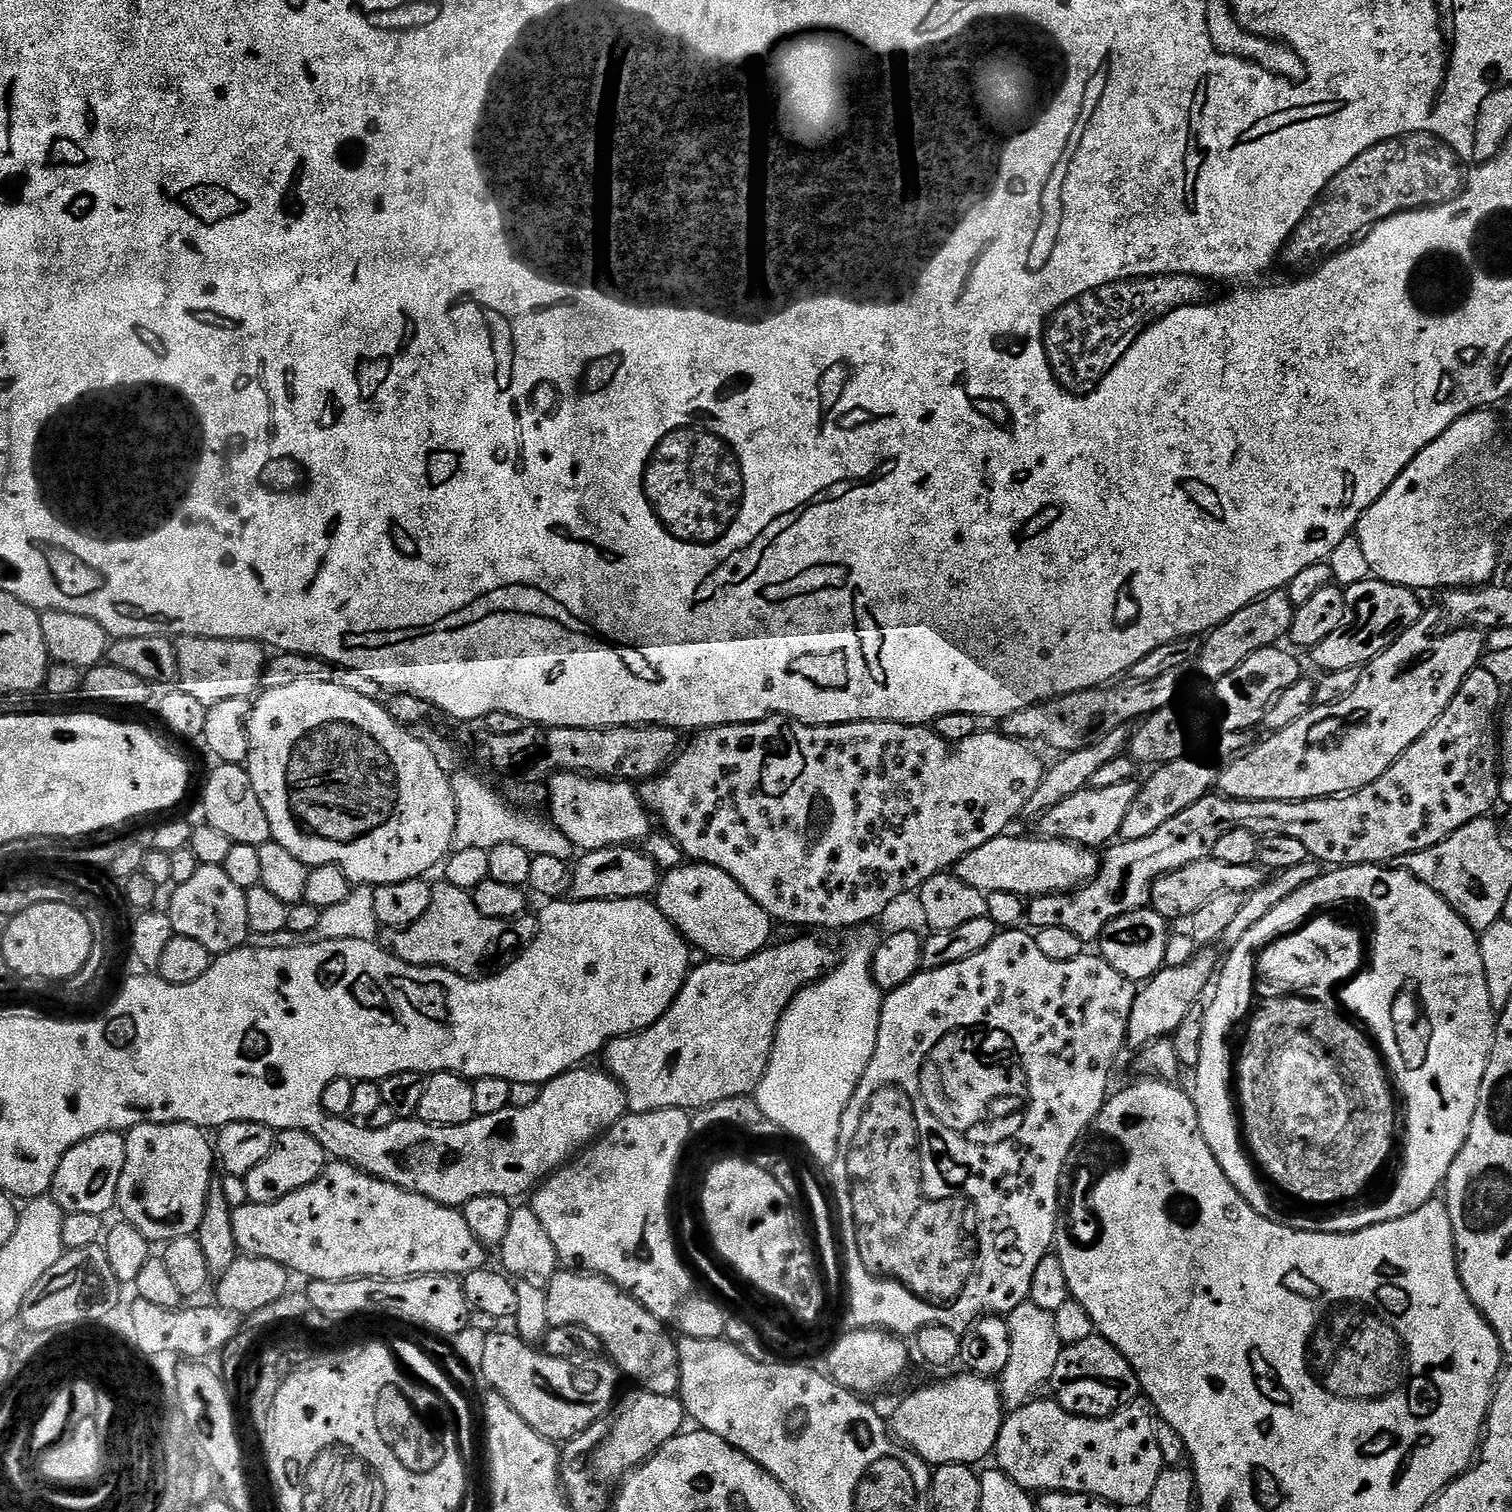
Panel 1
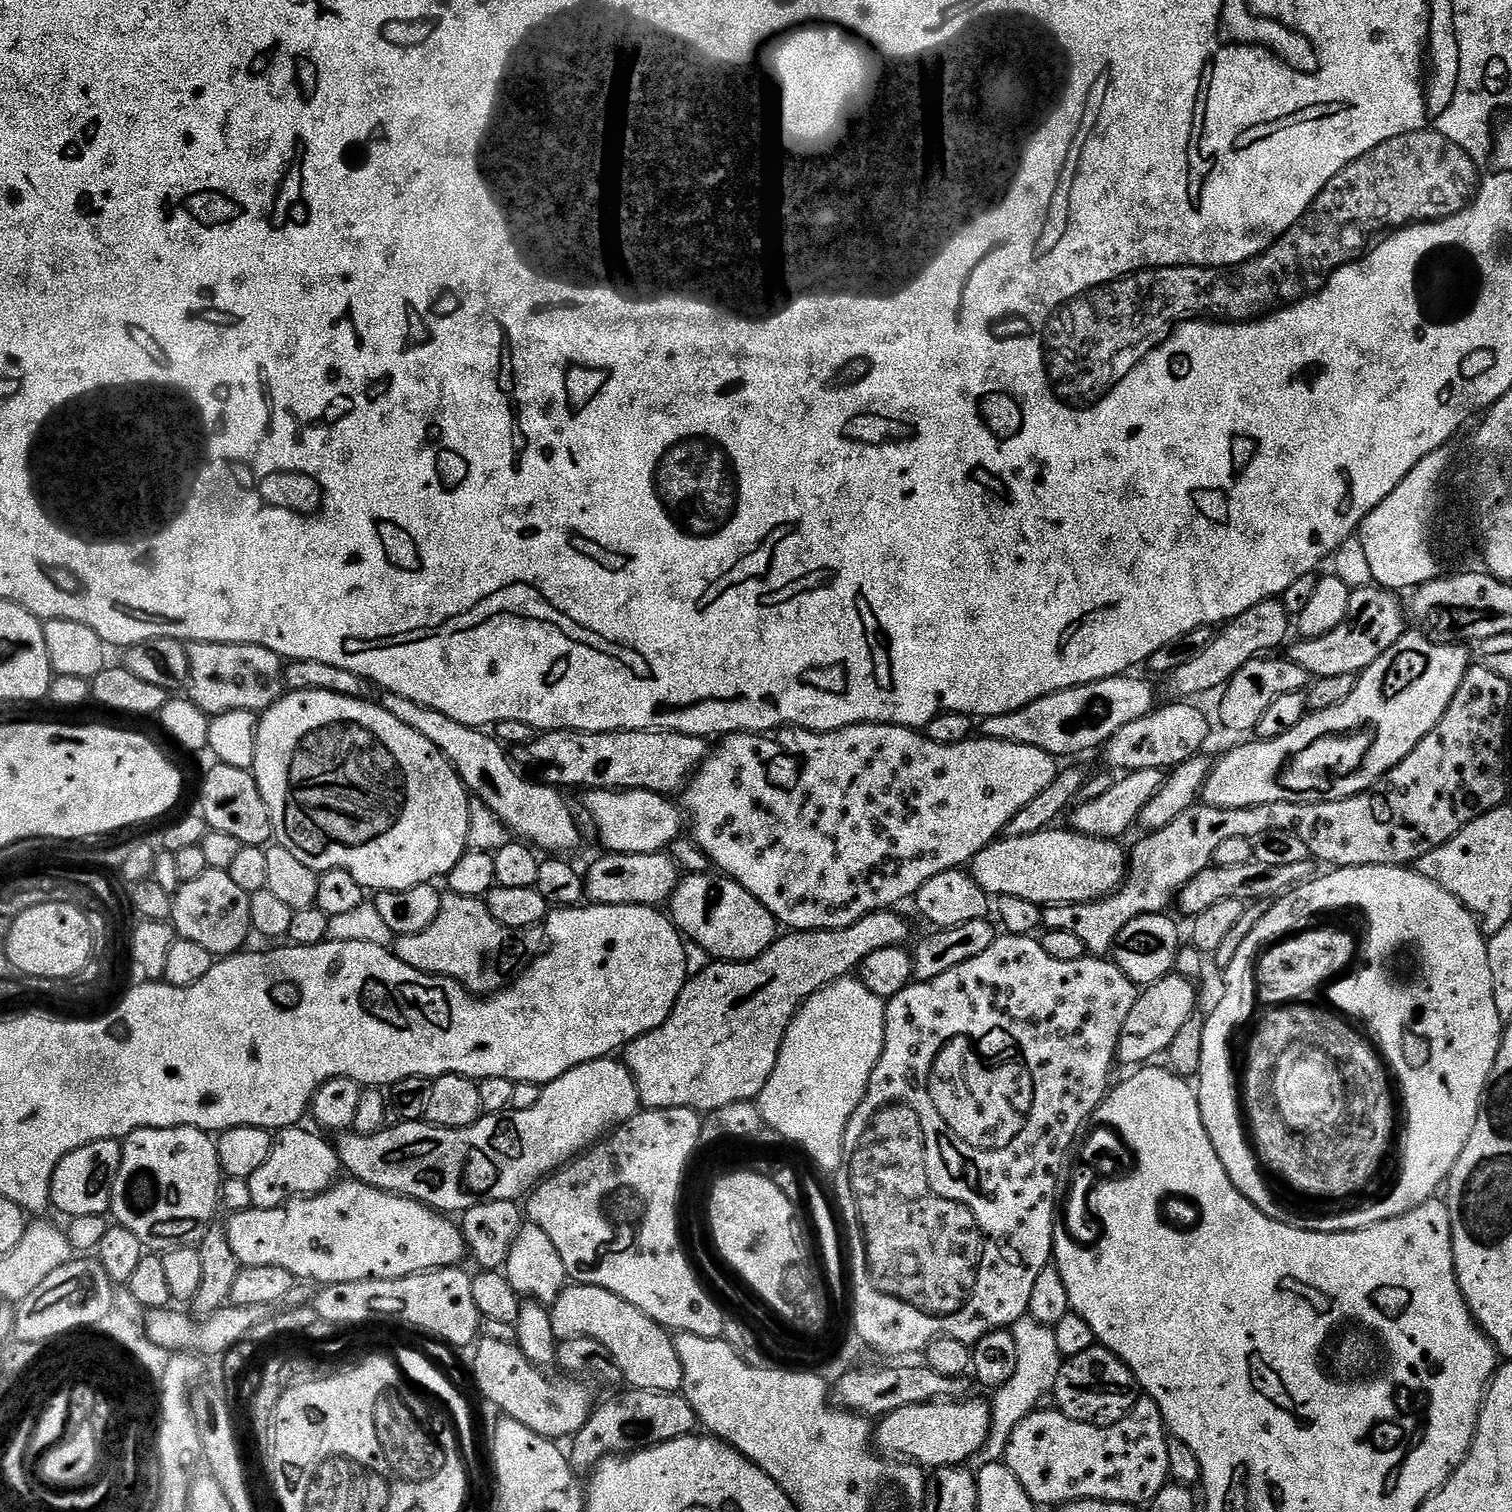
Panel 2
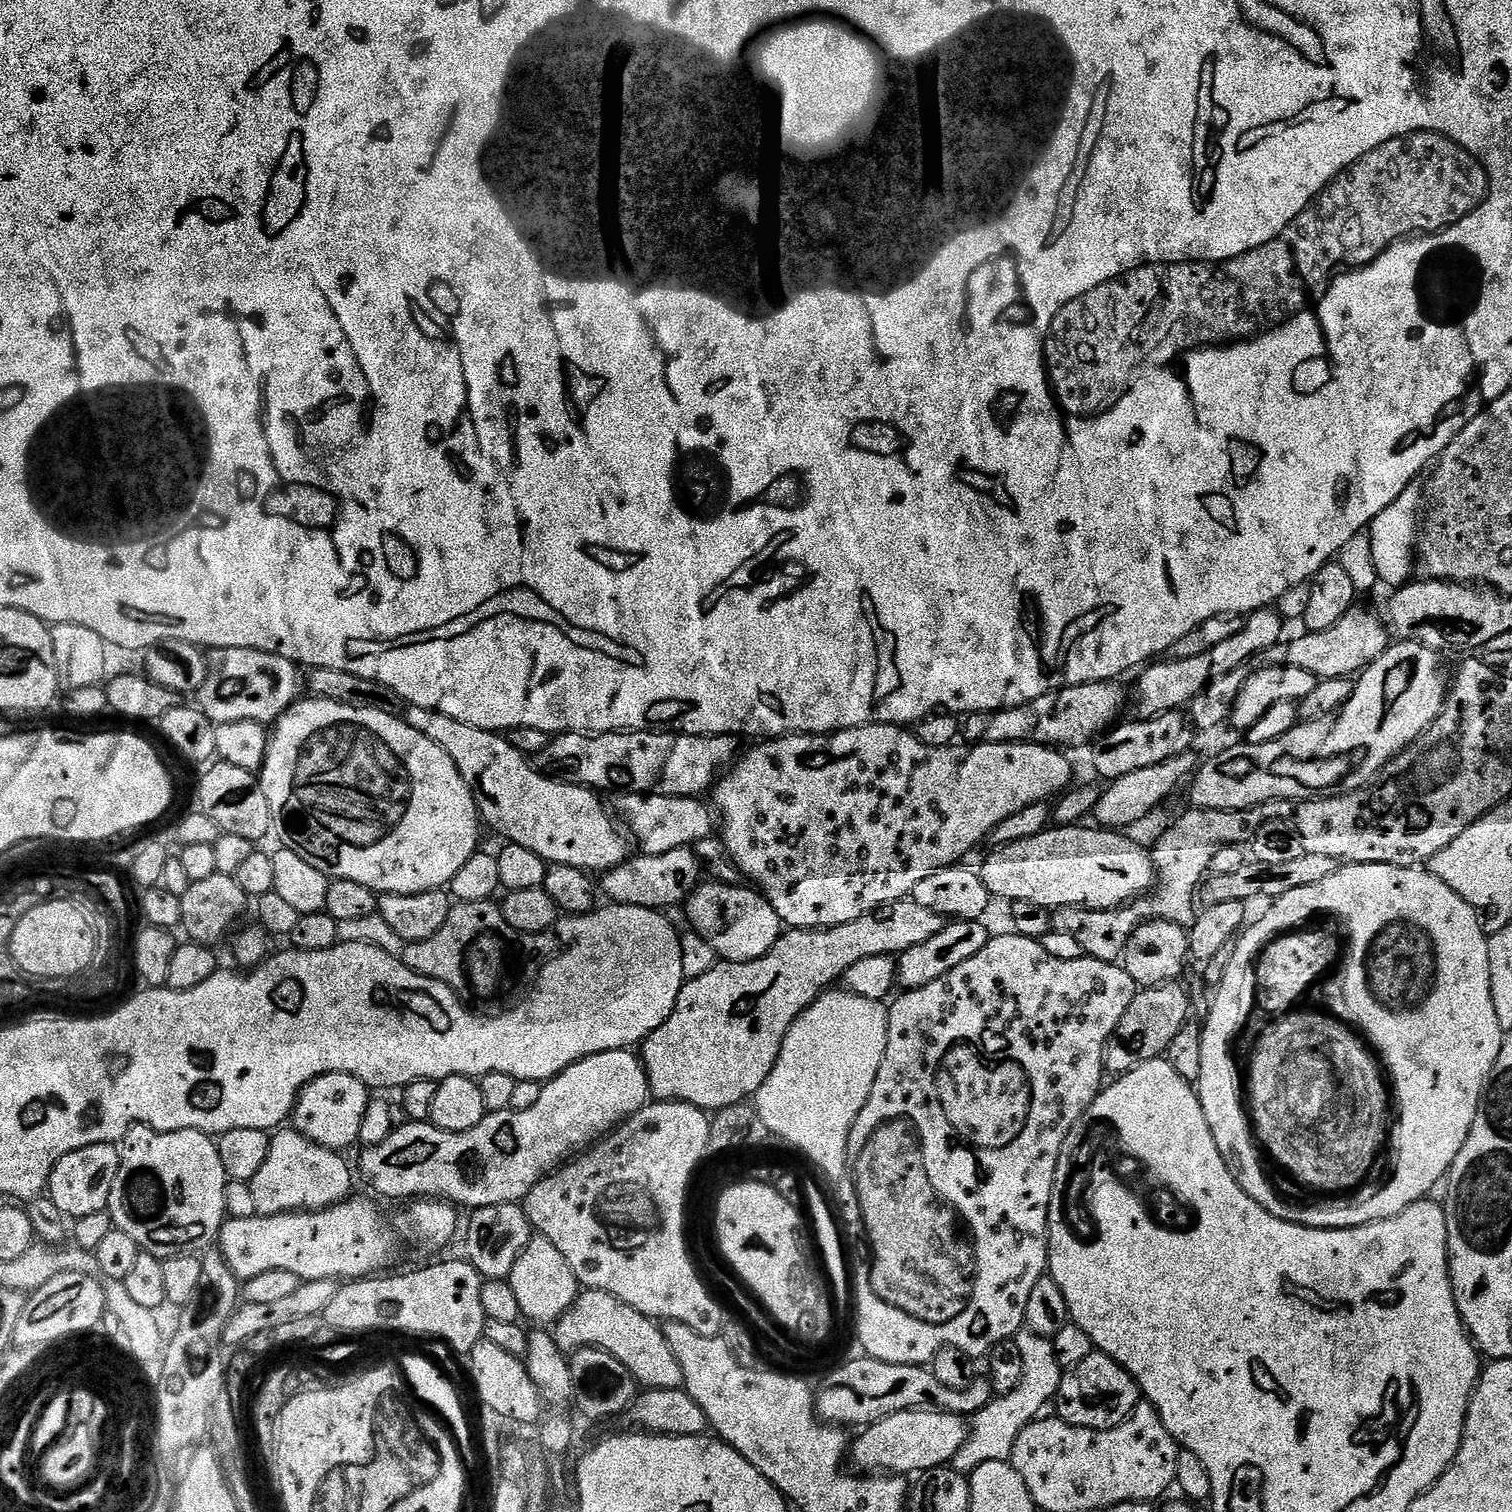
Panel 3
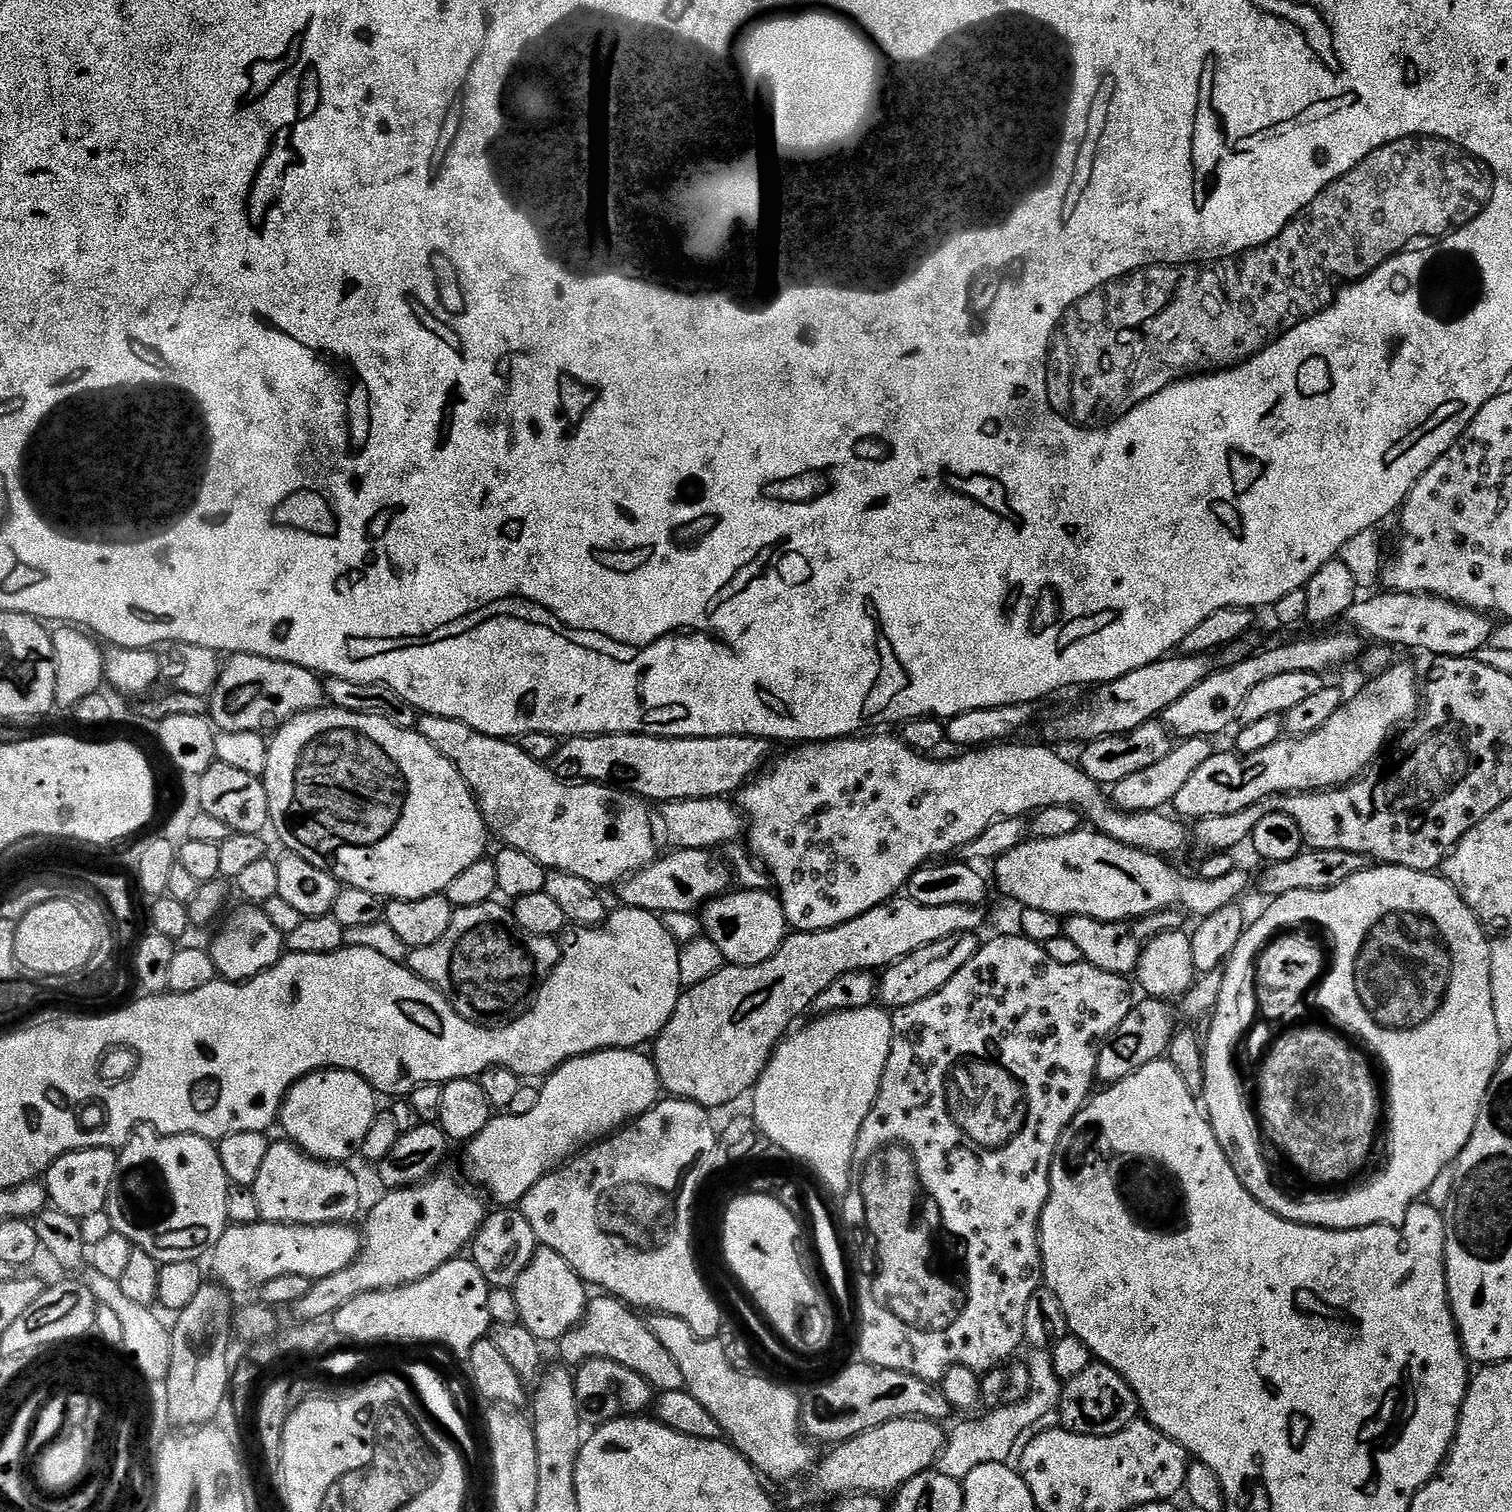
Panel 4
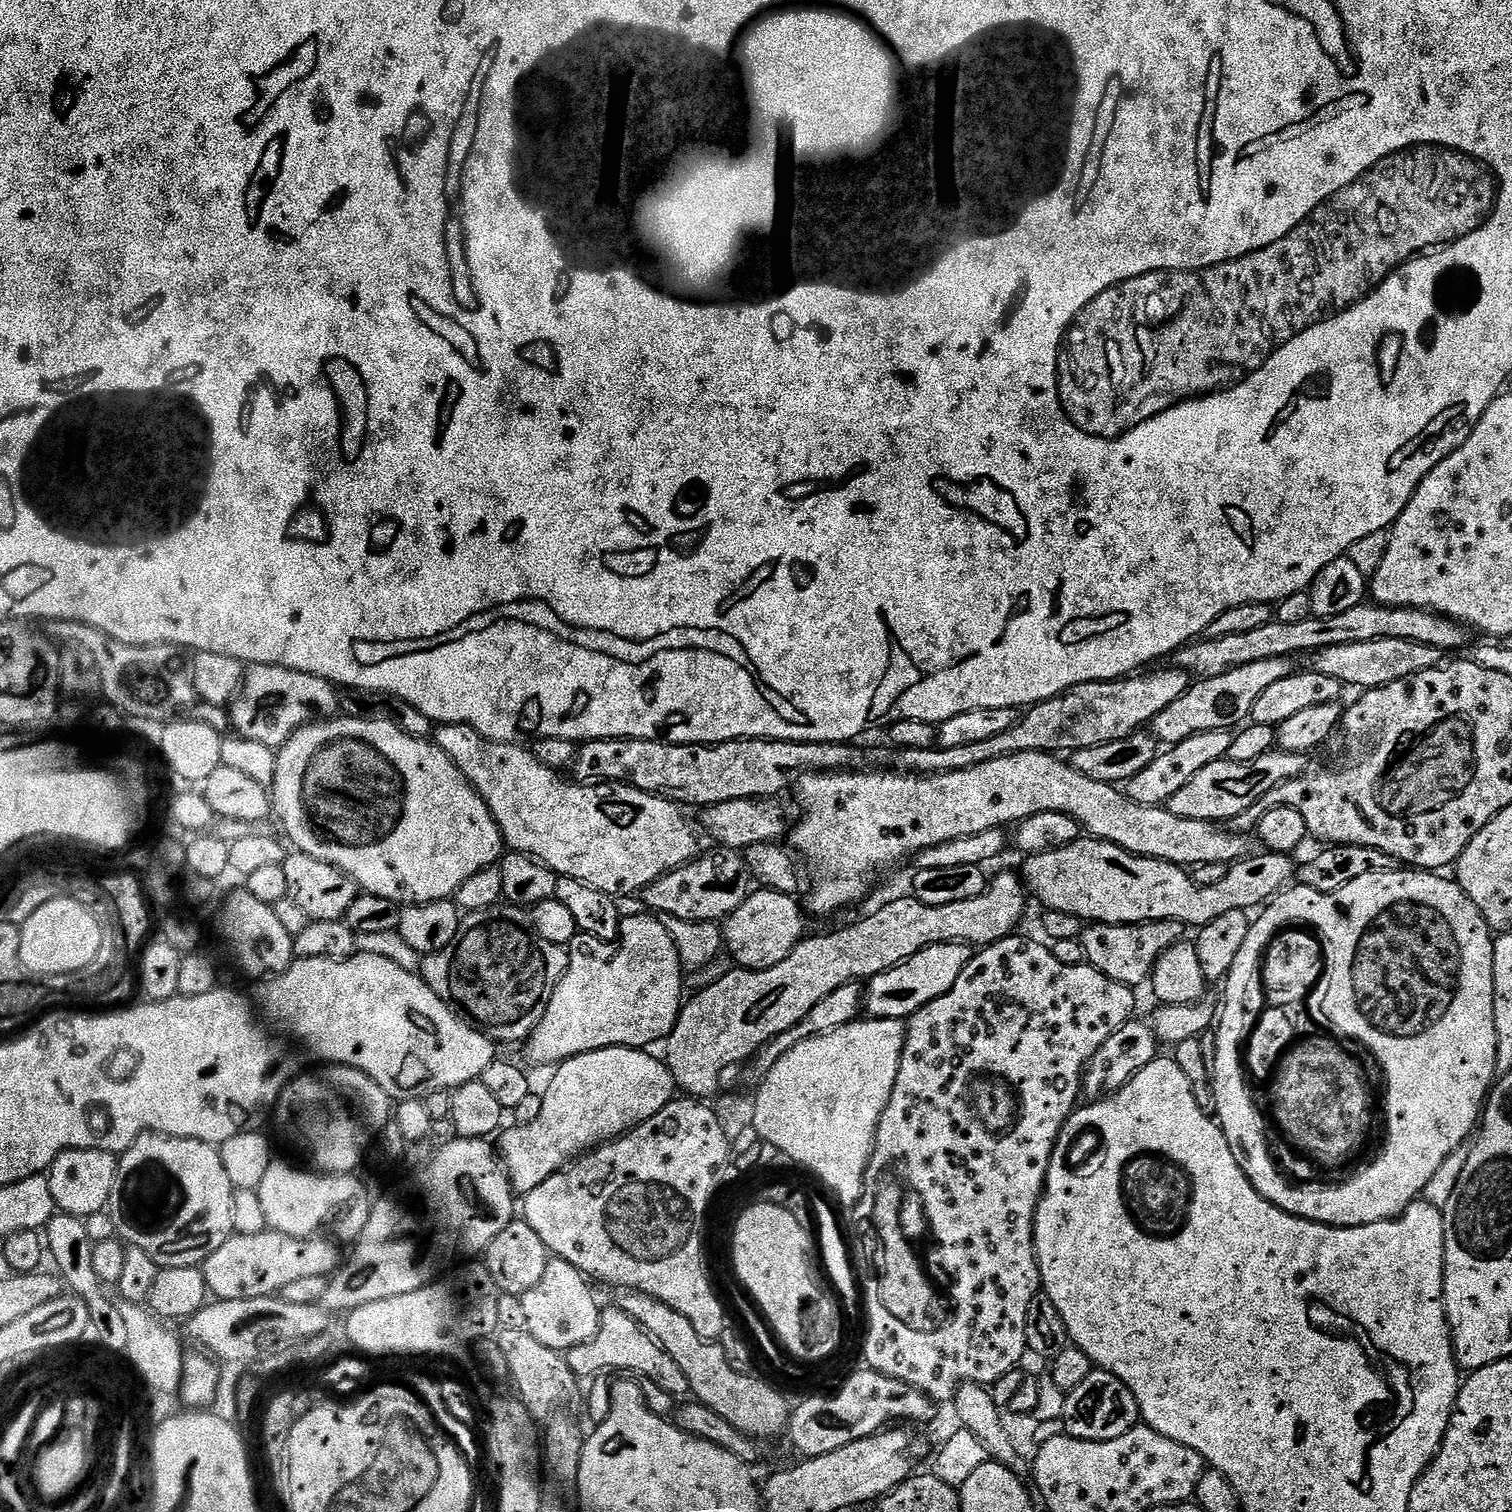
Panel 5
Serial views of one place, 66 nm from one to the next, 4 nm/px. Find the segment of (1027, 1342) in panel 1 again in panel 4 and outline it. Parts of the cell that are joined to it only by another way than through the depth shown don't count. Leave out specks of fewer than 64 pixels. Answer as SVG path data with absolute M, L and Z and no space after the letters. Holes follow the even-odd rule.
M1032 1350L1029 1353L1026 1363L1030 1370L1030 1390L1026 1398L1022 1398L1022 1402L1004 1404L985 1411L983 1413L985 1416L977 1415L975 1418L961 1419L964 1421L953 1432L947 1433L945 1446L938 1457L938 1470L946 1474L946 1478L954 1478L963 1482L970 1474L970 1470L975 1470L977 1466L1011 1461L1013 1459L1012 1447L1016 1443L1017 1445L1021 1443L1020 1435L1028 1431L1031 1433L1037 1427L1035 1424L1039 1420L1046 1419L1051 1412L1053 1415L1059 1409L1064 1384L1058 1378L1058 1374L1054 1374L1051 1351ZM976 1418L977 1420L972 1420Z

